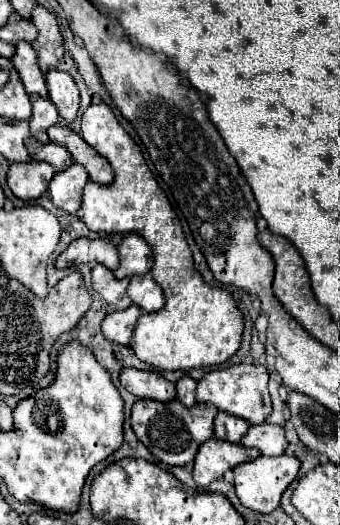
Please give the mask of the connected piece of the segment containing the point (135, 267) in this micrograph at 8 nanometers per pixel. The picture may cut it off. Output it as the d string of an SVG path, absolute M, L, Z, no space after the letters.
M127 234L123 238L123 242L119 244L119 258L121 258L121 264L113 272L117 278L147 274L153 266L151 248L139 234Z

